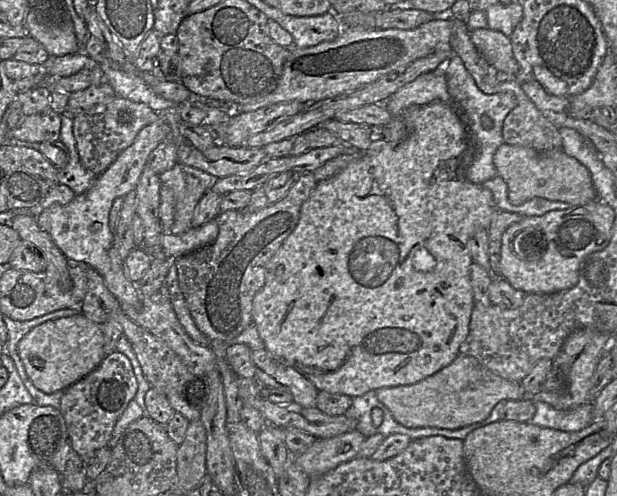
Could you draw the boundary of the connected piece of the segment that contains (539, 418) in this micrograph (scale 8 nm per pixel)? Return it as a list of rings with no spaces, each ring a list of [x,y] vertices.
[[[535,401],[535,414],[530,424],[562,432],[579,431],[592,423],[593,404],[587,403],[568,410],[557,410],[550,405]]]

